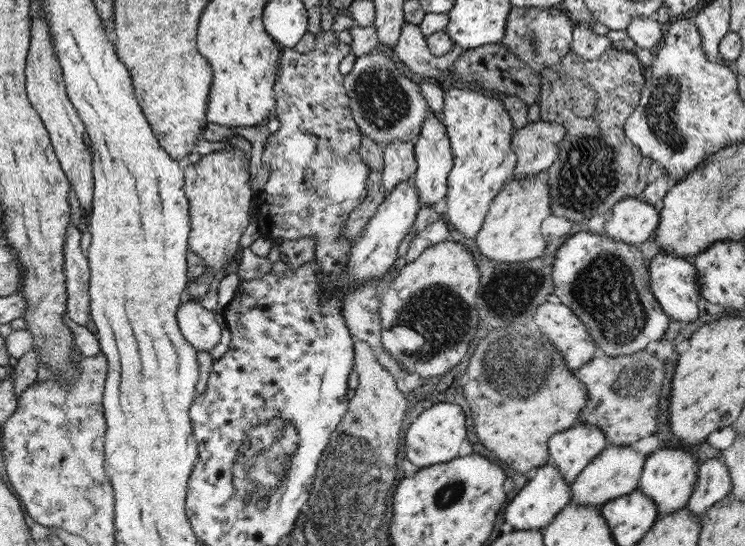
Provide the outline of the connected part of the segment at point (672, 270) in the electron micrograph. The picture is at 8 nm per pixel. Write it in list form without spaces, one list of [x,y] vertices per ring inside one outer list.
[[[658,251],[651,260],[647,261],[649,274],[648,288],[653,293],[654,299],[659,303],[661,312],[667,316],[670,324],[691,322],[697,318],[699,308],[703,308],[700,292],[697,288],[695,268],[691,260],[677,258],[665,251]]]

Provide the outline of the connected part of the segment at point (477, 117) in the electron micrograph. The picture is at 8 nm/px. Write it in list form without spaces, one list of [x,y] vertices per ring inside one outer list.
[[[448,85],[443,92],[442,121],[446,126],[446,135],[449,137],[453,164],[446,178],[447,209],[441,218],[445,220],[451,230],[455,230],[456,234],[460,234],[465,239],[474,238],[482,225],[493,197],[497,196],[500,188],[512,179],[517,160],[510,143],[514,128],[510,114],[502,103],[502,98],[483,90],[471,88],[471,86],[462,85]]]

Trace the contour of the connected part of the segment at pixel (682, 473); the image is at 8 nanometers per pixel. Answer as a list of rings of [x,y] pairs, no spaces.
[[[683,446],[659,447],[655,452],[646,456],[637,490],[653,500],[658,516],[663,517],[686,506],[686,501],[694,489],[697,473],[698,458],[689,451],[689,448]]]

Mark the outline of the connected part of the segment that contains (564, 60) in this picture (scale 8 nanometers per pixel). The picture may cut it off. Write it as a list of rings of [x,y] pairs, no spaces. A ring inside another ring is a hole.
[[[611,46],[599,58],[583,60],[569,50],[559,59],[558,71],[543,69],[540,78],[538,118],[561,124],[566,130],[563,140],[557,145],[556,161],[546,169],[550,214],[577,222],[604,213],[625,197],[637,197],[647,186],[651,160],[643,156],[624,133],[624,122],[637,106],[646,81],[643,67],[633,52]],[[562,74],[580,80],[594,92],[596,107],[591,116],[583,119],[573,112],[570,94],[560,77]]]

